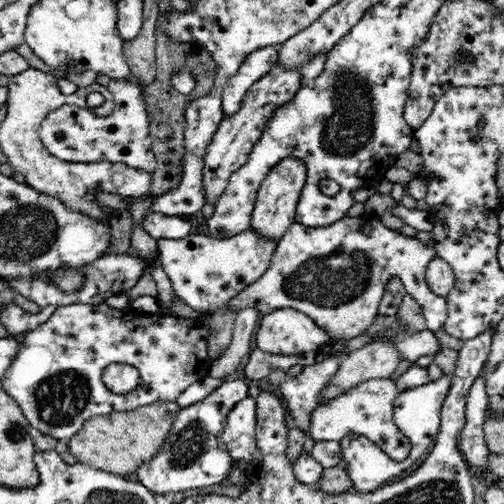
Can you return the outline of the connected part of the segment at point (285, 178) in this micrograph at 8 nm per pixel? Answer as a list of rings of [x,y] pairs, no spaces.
[[[286,158],[278,162],[261,182],[251,218],[250,229],[263,238],[278,242],[286,230],[296,222],[295,214],[301,190],[307,177],[306,165],[299,158]]]

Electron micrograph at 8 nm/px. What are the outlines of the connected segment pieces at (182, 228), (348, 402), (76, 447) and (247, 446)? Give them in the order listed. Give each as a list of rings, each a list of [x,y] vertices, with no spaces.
[[[148,213],[143,217],[142,226],[155,239],[180,240],[193,230],[190,221],[184,216],[168,216],[162,213]]]
[[[375,378],[357,384],[354,389],[347,390],[332,400],[319,402],[310,415],[310,439],[316,441],[341,442],[350,434],[365,435],[374,441],[392,460],[401,461],[411,451],[411,441],[398,429],[393,419],[395,398],[401,392],[394,380]]]
[[[160,401],[131,411],[93,416],[91,420],[86,420],[82,430],[69,440],[67,448],[70,454],[77,458],[77,462],[120,476],[132,475],[141,464],[154,458],[168,438],[180,409],[176,401]]]
[[[246,397],[240,400],[226,418],[221,441],[234,461],[246,463],[257,447],[255,431],[257,426],[256,399]]]

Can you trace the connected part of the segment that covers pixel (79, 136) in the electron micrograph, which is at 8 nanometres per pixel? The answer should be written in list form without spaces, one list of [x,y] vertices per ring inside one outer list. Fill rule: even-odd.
[[[111,80],[107,85],[114,99],[114,110],[100,117],[89,109],[76,105],[62,105],[49,112],[38,126],[40,140],[46,150],[60,160],[75,163],[110,161],[124,163],[152,174],[156,168],[150,119],[142,99],[142,88],[128,80]]]

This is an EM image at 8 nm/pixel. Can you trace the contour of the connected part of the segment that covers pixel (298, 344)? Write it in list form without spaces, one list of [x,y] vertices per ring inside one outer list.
[[[280,308],[272,311],[271,314],[265,314],[260,324],[260,330],[256,332],[257,348],[270,354],[282,356],[321,351],[322,347],[334,342],[331,338],[326,331],[322,331],[322,328],[314,323],[314,320],[294,308]]]

